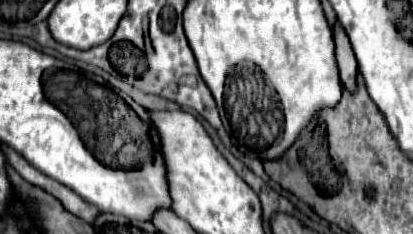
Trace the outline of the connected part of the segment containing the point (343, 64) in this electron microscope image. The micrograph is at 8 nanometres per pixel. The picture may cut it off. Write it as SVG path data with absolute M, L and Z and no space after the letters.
M335 21L333 25L333 37L335 37L335 59L339 67L339 77L341 83L353 91L355 89L355 75L357 75L357 59L351 49L351 43L343 31L343 27Z

